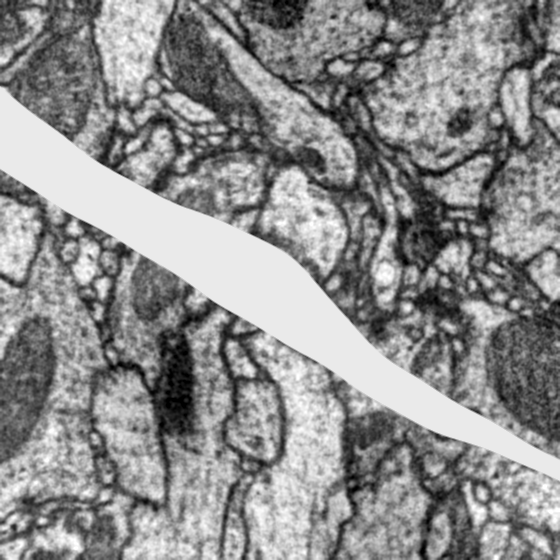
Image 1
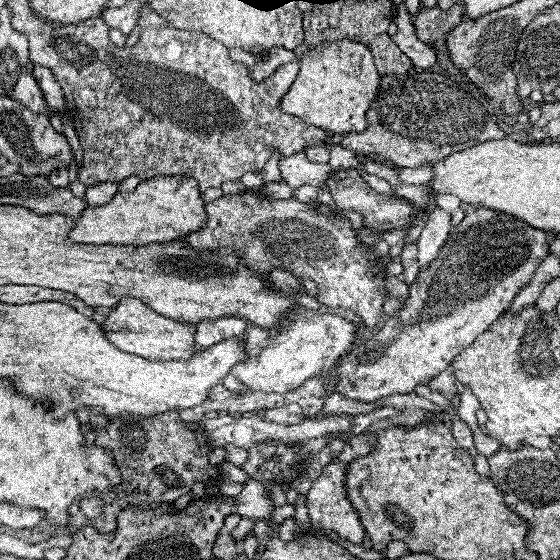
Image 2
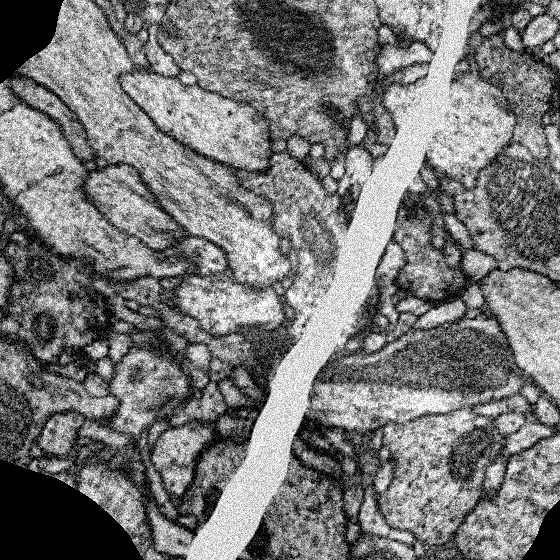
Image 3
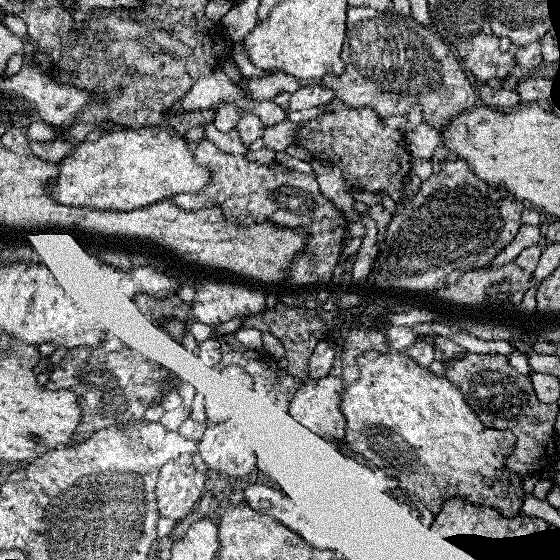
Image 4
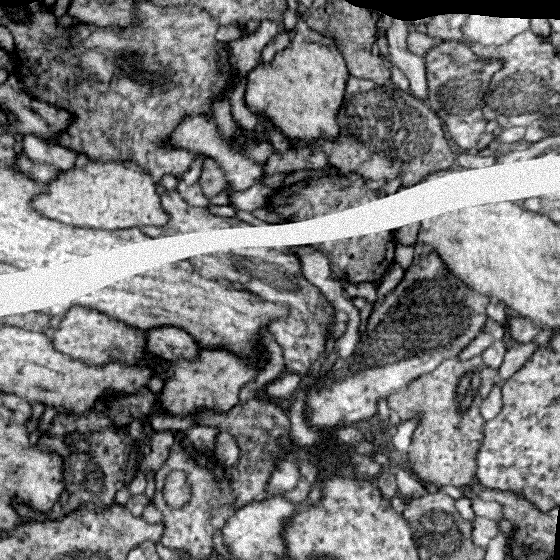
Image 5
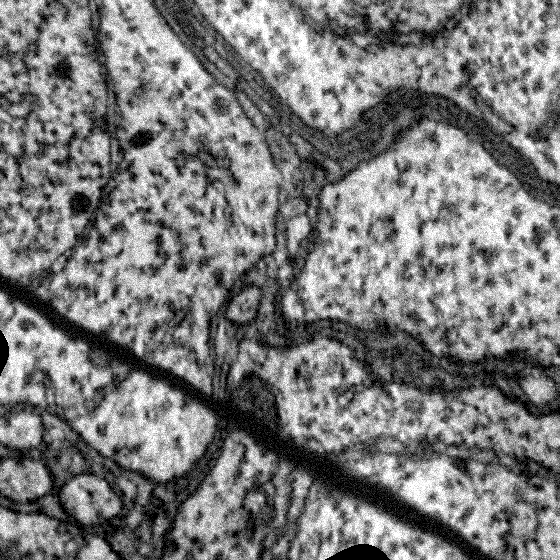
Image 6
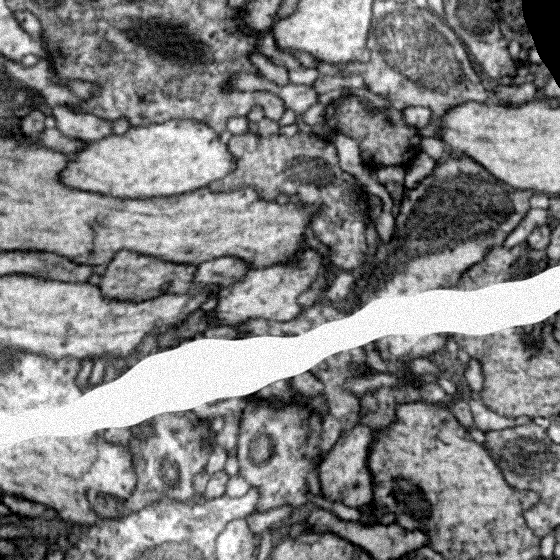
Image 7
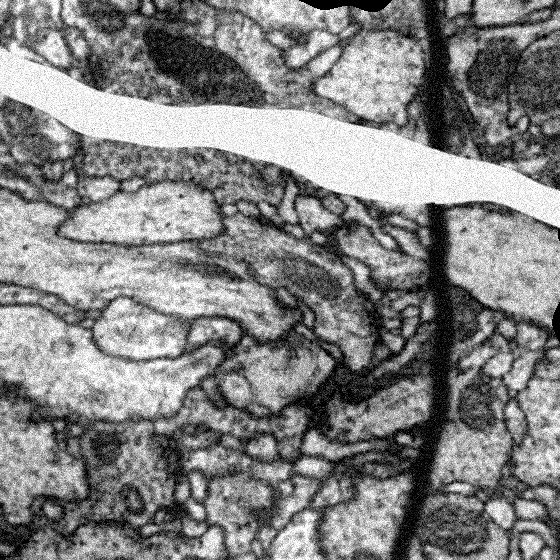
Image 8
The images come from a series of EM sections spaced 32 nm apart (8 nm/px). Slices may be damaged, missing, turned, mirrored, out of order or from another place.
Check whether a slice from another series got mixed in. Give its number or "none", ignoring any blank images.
6

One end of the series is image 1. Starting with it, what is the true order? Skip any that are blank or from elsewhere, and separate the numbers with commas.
1, 2, 8, 3, 7, 5, 4

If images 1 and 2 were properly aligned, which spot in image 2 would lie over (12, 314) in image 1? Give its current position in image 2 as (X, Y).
(252, 95)

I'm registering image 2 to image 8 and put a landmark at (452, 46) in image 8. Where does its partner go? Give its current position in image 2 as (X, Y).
(451, 38)

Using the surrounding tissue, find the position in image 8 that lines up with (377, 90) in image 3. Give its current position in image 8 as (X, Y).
(300, 89)

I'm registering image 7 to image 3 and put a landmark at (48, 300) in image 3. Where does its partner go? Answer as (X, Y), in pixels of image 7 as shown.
(160, 450)

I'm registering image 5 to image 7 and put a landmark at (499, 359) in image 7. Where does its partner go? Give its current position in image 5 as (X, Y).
(428, 425)

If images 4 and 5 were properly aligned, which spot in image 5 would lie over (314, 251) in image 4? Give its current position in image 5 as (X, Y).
(301, 324)

